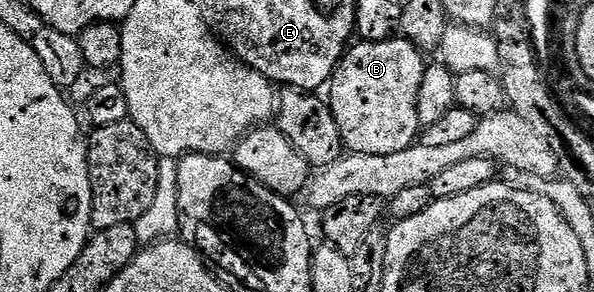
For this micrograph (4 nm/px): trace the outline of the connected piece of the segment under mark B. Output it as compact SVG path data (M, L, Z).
M401 36L383 42L359 41L342 55L328 83L328 105L349 153L387 156L416 142L420 134L417 96L428 65L424 59L423 52Z

